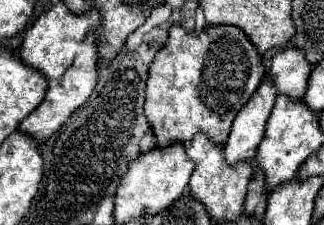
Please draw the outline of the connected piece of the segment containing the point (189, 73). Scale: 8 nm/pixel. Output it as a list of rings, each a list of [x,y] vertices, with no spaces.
[[[218,24],[218,26],[206,26],[202,32],[190,32],[182,26],[170,26],[168,40],[164,48],[158,50],[150,66],[146,84],[144,112],[156,134],[156,144],[164,148],[172,142],[190,142],[198,132],[208,134],[208,138],[216,144],[224,144],[230,134],[234,116],[256,92],[264,74],[266,66],[262,64],[262,54],[248,40],[248,36],[242,34],[238,26]]]

